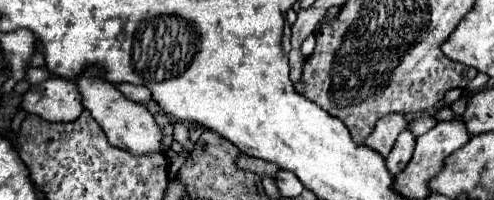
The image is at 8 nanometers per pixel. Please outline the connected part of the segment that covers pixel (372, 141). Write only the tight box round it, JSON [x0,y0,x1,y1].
[366,114,408,156]

